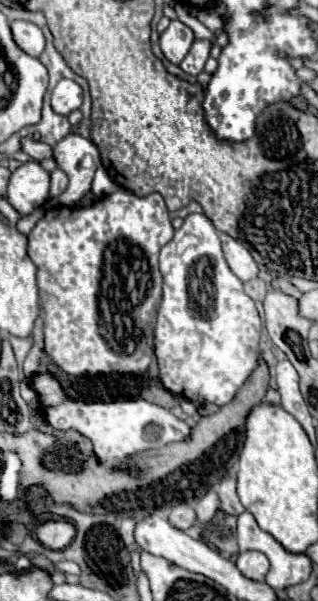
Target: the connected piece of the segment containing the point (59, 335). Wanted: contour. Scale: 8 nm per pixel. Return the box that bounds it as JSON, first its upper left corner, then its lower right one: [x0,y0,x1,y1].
[28,190,174,374]

